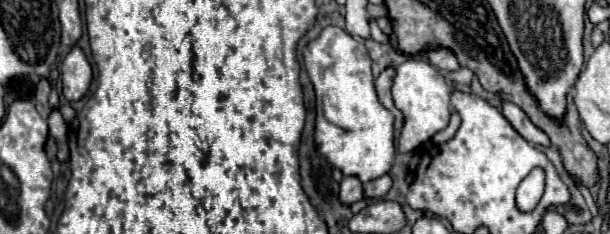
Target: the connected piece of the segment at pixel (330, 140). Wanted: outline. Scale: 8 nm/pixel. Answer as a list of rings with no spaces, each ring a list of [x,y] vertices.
[[[326,27],[318,39],[308,43],[304,49],[304,65],[308,77],[316,91],[316,147],[328,159],[330,165],[338,167],[344,175],[354,175],[362,183],[378,179],[386,175],[394,161],[394,137],[392,137],[392,115],[390,111],[378,101],[374,89],[374,77],[370,71],[370,57],[362,41],[356,41],[352,35],[342,31],[340,27]]]

